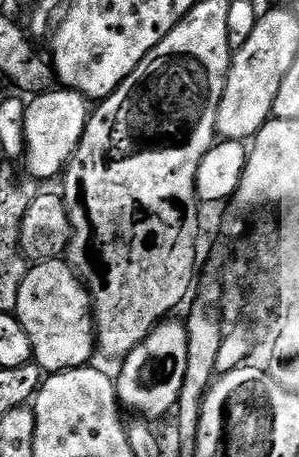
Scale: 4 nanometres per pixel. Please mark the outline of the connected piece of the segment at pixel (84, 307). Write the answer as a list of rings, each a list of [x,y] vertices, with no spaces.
[[[63,258],[48,259],[27,268],[25,279],[18,289],[16,319],[26,329],[32,342],[32,358],[40,366],[41,372],[55,373],[71,367],[87,367],[93,362],[92,354],[97,354],[96,321],[92,309],[92,296],[80,282],[80,276],[72,270]]]

